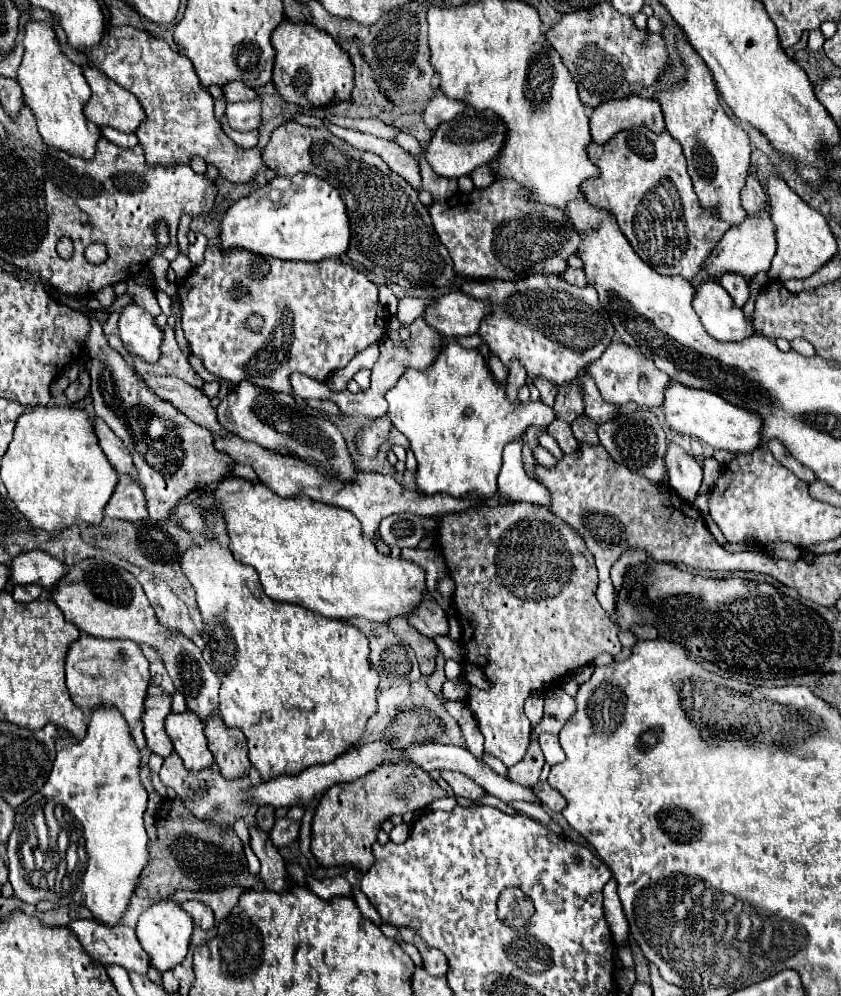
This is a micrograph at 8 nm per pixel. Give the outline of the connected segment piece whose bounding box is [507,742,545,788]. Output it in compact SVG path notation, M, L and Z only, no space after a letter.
M531 742L525 758L519 764L515 764L513 768L509 768L507 778L513 780L515 784L525 786L525 788L533 788L533 782L539 782L539 774L541 774L543 764L545 764L545 758L543 758L539 744Z

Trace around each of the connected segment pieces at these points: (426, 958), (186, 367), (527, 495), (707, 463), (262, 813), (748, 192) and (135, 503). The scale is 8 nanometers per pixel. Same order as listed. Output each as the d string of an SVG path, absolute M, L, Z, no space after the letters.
M401 930L399 936L407 936L409 942L419 948L421 958L423 958L423 968L425 968L425 972L429 972L431 976L445 976L445 974L447 974L449 964L447 964L447 958L443 956L441 950L425 946L425 942L423 942L421 938L417 938L411 930Z
M166 326L163 330L163 346L161 346L161 360L159 364L147 364L143 360L137 360L137 356L131 356L129 352L125 352L123 348L123 342L119 335L111 334L107 340L109 346L113 350L117 350L125 362L137 370L139 374L153 374L153 376L175 376L175 378L181 378L185 380L187 384L195 386L195 388L201 388L203 386L203 380L197 376L197 372L191 368L187 356L181 352L181 348L177 346L175 342L175 333L170 326Z
M517 438L509 442L503 450L503 466L499 472L499 496L505 500L505 504L533 502L533 504L549 506L551 502L549 492L533 478L529 478L523 470L521 448L523 448L523 440Z
M705 458L705 460L703 460L705 478L703 478L703 484L701 484L701 492L713 488L713 484L717 482L717 476L721 476L721 468L723 468L723 466L721 466L715 458Z
M267 806L259 808L259 810L257 810L257 816L255 816L255 818L257 818L257 828L263 830L263 832L269 832L269 830L273 828L273 824L275 824L273 814L275 814L273 808L267 808Z
M751 174L747 176L747 184L741 192L741 202L743 202L743 208L749 216L757 214L759 210L765 210L767 208L767 196L763 192L763 186L761 186L761 180L757 178L757 174Z
M127 474L119 476L115 492L105 506L105 514L111 518L129 520L129 522L137 522L137 520L147 518L145 496L143 496L143 490L139 488L135 478L131 478Z

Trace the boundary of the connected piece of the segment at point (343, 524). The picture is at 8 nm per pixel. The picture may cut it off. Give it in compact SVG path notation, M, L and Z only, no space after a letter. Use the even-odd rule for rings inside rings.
M235 476L221 478L219 484L215 488L207 488L205 494L215 498L213 508L203 508L201 504L183 500L171 510L173 516L177 518L177 524L185 532L209 540L209 538L217 538L217 534L213 532L213 528L209 528L205 514L209 512L213 520L225 518L231 554L235 556L237 562L249 564L257 570L265 594L273 600L291 602L309 608L317 614L323 614L327 618L349 620L359 616L371 622L387 622L395 616L405 616L423 600L425 572L417 564L405 558L379 554L375 544L363 536L359 520L347 510L313 502L307 496L281 498L261 482L251 482Z

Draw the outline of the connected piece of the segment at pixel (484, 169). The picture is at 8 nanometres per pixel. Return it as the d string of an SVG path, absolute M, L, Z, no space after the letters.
M481 166L481 168L477 168L473 174L471 174L471 180L473 180L473 184L475 184L475 188L487 188L495 178L493 178L493 172L491 172L491 168L489 166Z

